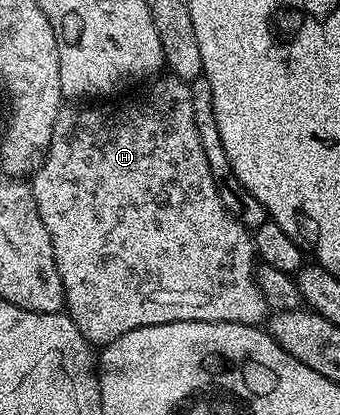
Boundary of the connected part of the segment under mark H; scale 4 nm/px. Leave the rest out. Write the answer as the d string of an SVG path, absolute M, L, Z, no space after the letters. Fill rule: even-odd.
M172 75L164 76L165 77L158 76L156 79L150 80L148 84L144 86L146 89L138 95L137 101L131 102L130 105L109 105L113 103L66 104L57 112L55 127L51 131L49 145L46 147L43 156L40 158L39 164L36 166L36 169L38 168L37 174L34 175L33 181L31 180L33 198L37 204L39 219L43 219L43 227L47 227L47 235L51 235L51 243L53 244L53 250L55 251L55 263L59 267L59 273L63 279L65 309L71 320L77 324L77 330L85 336L85 340L97 347L110 345L115 339L119 339L119 335L127 335L127 331L135 331L139 327L162 325L163 323L175 323L176 321L230 321L231 323L239 323L240 325L260 326L262 322L266 320L267 314L270 312L269 304L265 301L263 291L257 285L257 269L255 266L258 264L259 258L253 247L253 234L250 230L246 229L244 225L240 225L240 223L237 222L237 218L229 214L227 207L223 207L223 199L219 199L219 191L215 187L213 172L207 163L207 155L203 155L203 143L199 143L199 131L195 127L195 111L191 111L191 91L189 90L189 85L182 81L180 77Z

